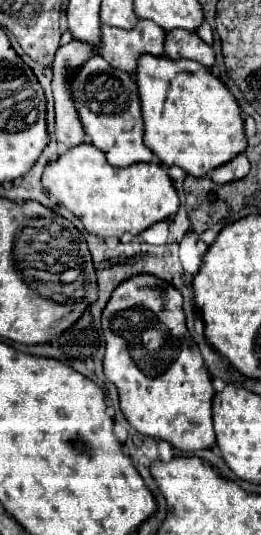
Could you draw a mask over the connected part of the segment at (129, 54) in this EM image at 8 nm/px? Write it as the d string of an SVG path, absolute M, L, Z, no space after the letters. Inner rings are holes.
M139 20L131 30L103 26L97 52L109 64L113 64L113 68L135 72L133 68L137 66L137 58L141 54L145 52L153 56L165 54L163 40L165 30L157 28L157 24L153 24L151 20Z

